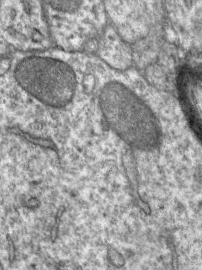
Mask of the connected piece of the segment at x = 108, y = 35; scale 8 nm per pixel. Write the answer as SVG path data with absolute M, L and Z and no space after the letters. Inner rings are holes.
M111 23L106 25L102 34L96 39L98 48L95 55L111 68L124 71L133 66L131 46L120 37Z

